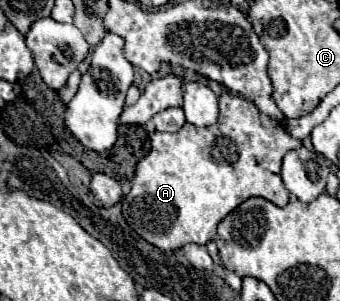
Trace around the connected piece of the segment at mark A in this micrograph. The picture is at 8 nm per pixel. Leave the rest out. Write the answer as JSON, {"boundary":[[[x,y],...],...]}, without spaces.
{"boundary":[[[228,91],[220,95],[220,115],[214,125],[194,127],[186,123],[176,133],[154,131],[150,133],[150,143],[150,153],[136,165],[132,191],[122,199],[122,215],[142,239],[162,251],[176,251],[186,243],[206,245],[208,241],[214,241],[218,223],[250,197],[264,197],[278,207],[286,207],[290,193],[280,177],[282,157],[302,145],[302,141],[292,137],[282,123],[264,115],[252,101]]]}

